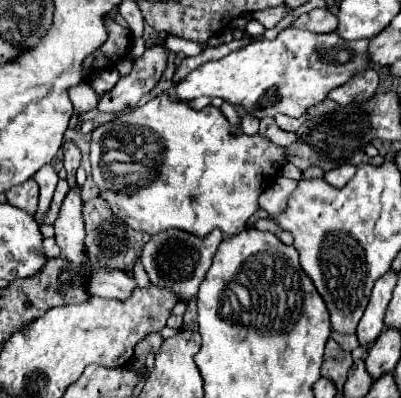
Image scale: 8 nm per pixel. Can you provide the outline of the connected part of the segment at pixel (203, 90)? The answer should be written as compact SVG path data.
M286 28L274 40L250 42L222 60L198 66L174 86L174 98L182 102L200 96L222 98L224 102L242 106L258 120L266 116L274 118L276 114L298 118L310 106L324 100L330 90L350 80L352 72L370 68L366 52L368 40L348 42L342 40L338 32L312 34L308 30Z

